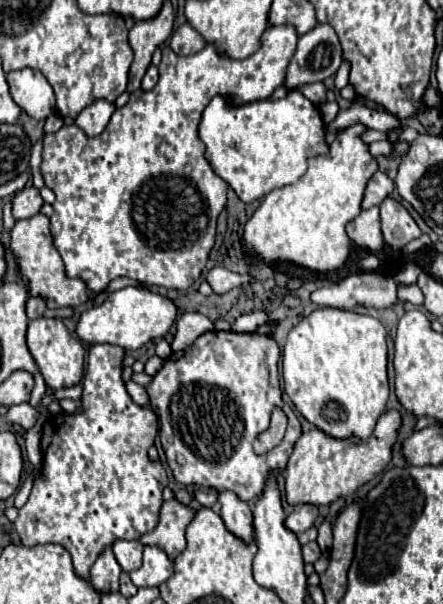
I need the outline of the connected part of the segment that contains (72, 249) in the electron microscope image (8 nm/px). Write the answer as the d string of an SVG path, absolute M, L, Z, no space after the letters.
M277 25L265 31L261 49L247 59L231 59L215 43L187 57L163 47L157 85L151 91L133 91L99 137L87 137L77 125L63 125L59 131L43 135L41 175L57 197L53 203L55 213L51 215L51 235L69 277L81 277L95 293L105 291L109 281L117 277L131 277L177 291L195 283L215 243L215 223L225 209L227 191L227 183L205 159L205 143L197 135L201 113L215 95L229 95L235 105L271 97L285 83L297 41L299 35L293 25Z

